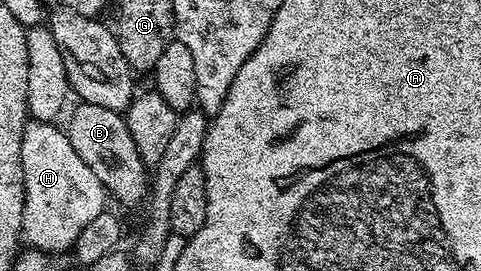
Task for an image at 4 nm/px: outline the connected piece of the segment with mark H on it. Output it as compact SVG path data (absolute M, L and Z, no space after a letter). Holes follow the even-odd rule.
M33 119L22 134L22 174L24 175L23 239L31 247L49 254L75 249L78 234L106 210L102 182L70 146L63 127ZM29 240L29 241L28 241Z

